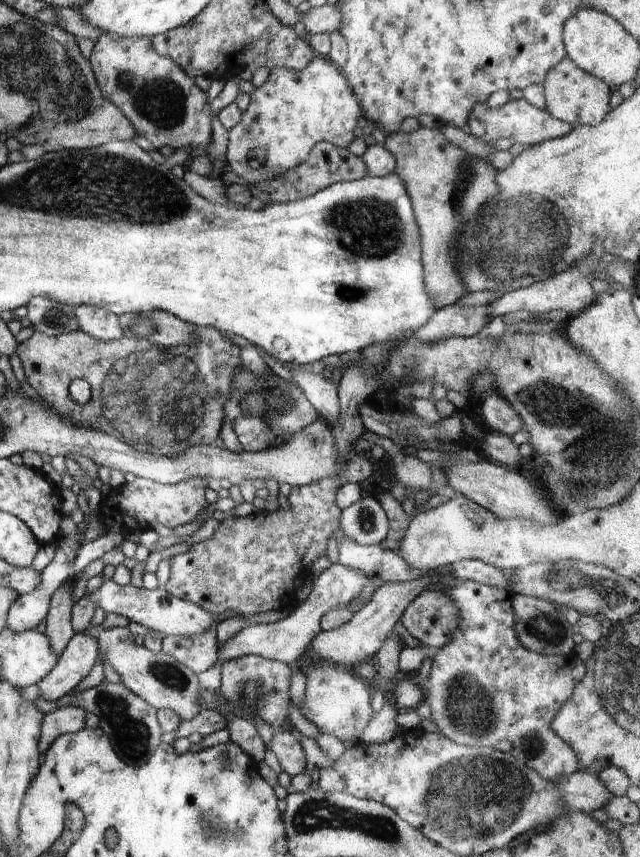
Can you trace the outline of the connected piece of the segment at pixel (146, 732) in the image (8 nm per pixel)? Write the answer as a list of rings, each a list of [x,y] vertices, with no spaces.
[[[106,680],[94,688],[82,691],[82,694],[72,695],[64,698],[62,702],[82,706],[87,712],[96,714],[99,718],[99,727],[108,736],[114,752],[124,764],[133,767],[144,766],[150,760],[156,747],[161,743],[160,736],[163,734],[157,720],[157,709],[144,702],[122,683],[110,683]]]

